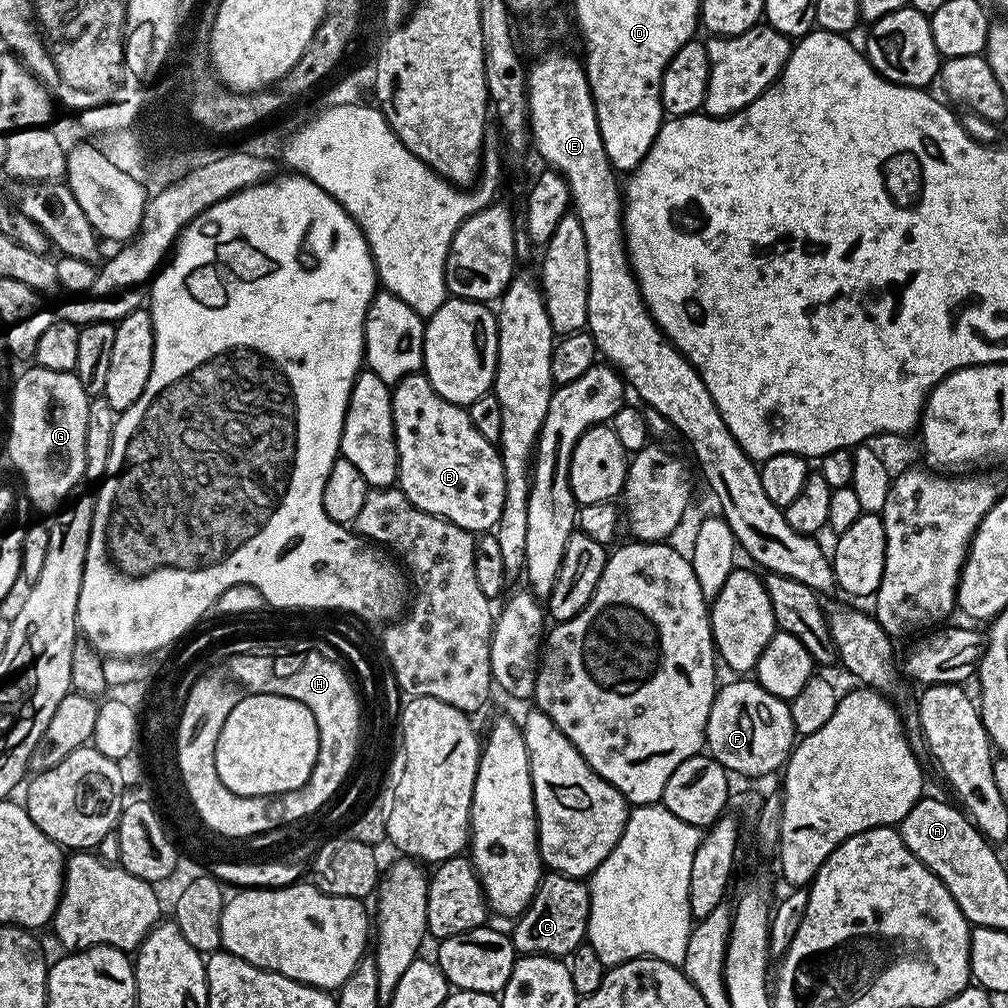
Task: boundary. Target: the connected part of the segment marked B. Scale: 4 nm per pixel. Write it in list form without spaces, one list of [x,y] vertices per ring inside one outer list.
[[[417,374],[398,381],[392,388],[392,417],[396,431],[398,450],[398,487],[418,510],[441,516],[473,534],[484,534],[495,529],[502,514],[502,502],[506,494],[504,471],[497,445],[482,438],[474,430],[474,422],[468,417],[467,407],[442,398],[430,386],[427,376]]]

